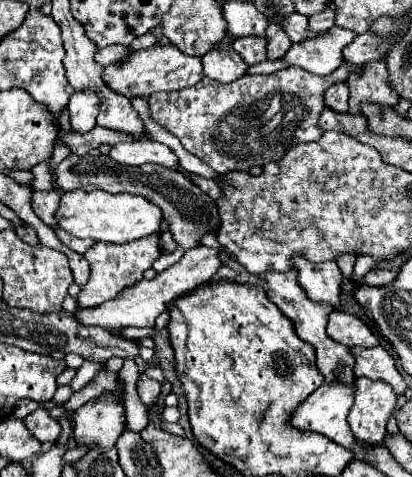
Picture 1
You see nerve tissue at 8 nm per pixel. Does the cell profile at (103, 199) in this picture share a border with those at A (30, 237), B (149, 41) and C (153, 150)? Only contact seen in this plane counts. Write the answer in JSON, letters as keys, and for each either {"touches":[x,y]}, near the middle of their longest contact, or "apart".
{"A":"apart","B":"apart","C":"apart"}

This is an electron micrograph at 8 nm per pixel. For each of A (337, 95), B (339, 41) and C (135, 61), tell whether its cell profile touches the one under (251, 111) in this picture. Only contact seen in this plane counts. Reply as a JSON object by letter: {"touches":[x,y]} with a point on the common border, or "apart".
{"A":{"touches":[327,87]},"B":{"touches":[317,73]},"C":{"touches":[177,90]}}

